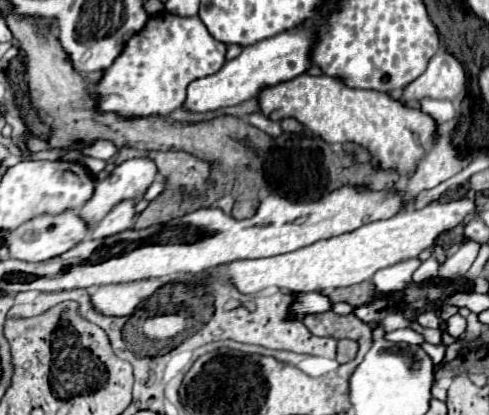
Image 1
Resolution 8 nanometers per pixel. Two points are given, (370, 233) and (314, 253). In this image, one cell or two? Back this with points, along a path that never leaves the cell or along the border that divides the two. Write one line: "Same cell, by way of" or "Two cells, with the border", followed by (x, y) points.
Same cell, by way of (342, 245)

